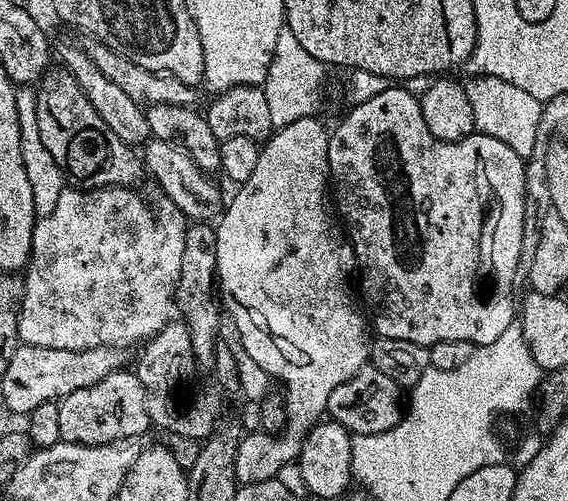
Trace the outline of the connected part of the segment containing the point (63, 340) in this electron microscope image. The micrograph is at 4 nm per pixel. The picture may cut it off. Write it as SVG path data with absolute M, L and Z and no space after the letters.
M95 187L93 189L63 189L58 193L56 209L52 213L41 216L35 222L32 233L32 249L30 262L24 268L24 282L20 292L20 314L18 317L18 337L22 343L44 349L64 349L68 351L87 351L97 347L125 348L125 343L145 341L155 335L164 325L175 322L179 318L178 278L180 277L180 256L184 254L184 237L186 236L187 220L180 209L173 205L158 207L154 215L150 207L137 195L137 190L129 187Z

